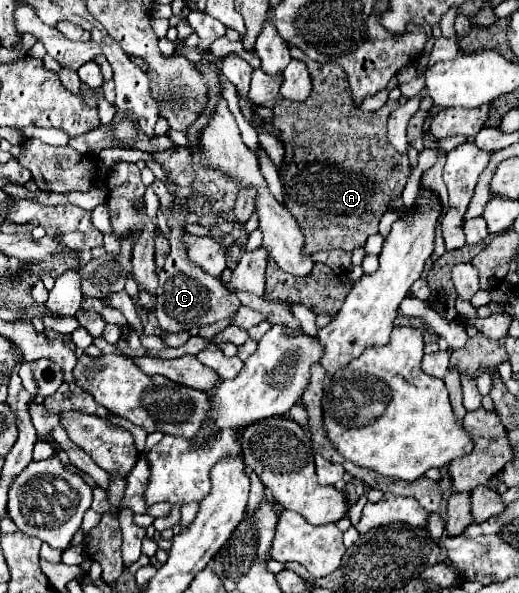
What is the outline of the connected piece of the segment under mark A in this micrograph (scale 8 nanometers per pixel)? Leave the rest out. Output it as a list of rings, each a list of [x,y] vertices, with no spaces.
[[[291,47],[291,57],[307,65],[313,81],[313,91],[311,97],[303,101],[303,105],[295,105],[293,101],[282,98],[273,107],[273,125],[281,131],[285,147],[285,165],[279,171],[285,193],[285,207],[303,229],[305,253],[311,255],[327,249],[353,251],[355,247],[363,247],[369,235],[377,233],[381,215],[391,207],[395,199],[401,197],[411,173],[407,153],[397,153],[395,147],[387,141],[387,119],[399,107],[399,103],[385,103],[379,111],[365,113],[353,105],[343,67],[335,63],[311,61],[299,47]]]

